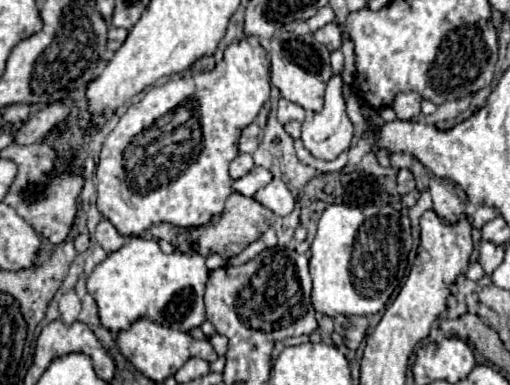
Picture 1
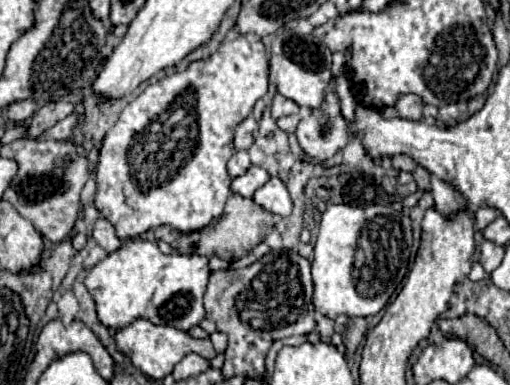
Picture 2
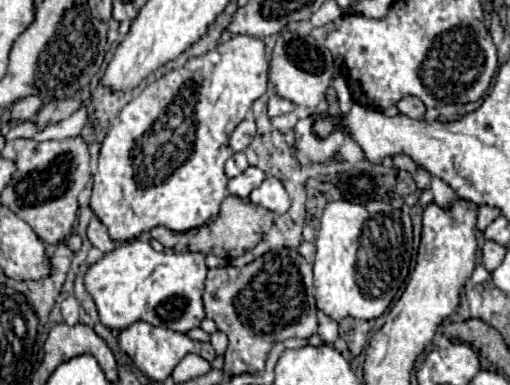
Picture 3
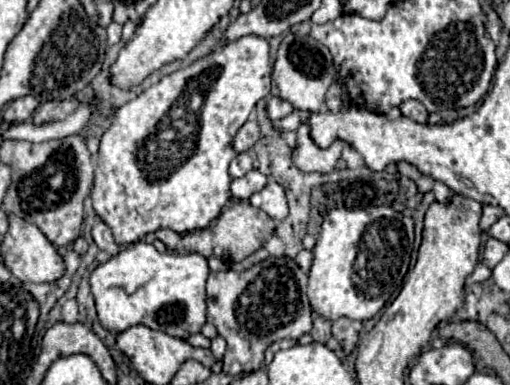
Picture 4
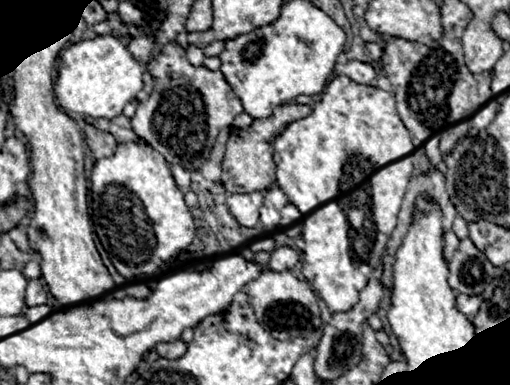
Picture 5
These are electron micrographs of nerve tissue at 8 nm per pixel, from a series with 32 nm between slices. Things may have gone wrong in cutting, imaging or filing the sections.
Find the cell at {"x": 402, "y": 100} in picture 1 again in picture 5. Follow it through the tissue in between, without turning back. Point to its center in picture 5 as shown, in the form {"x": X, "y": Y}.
{"x": 174, "y": 349}

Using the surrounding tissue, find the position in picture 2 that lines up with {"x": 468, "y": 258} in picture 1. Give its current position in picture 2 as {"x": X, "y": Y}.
{"x": 468, "y": 257}

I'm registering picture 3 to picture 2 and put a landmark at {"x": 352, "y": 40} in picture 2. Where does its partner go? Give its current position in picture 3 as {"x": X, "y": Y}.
{"x": 353, "y": 41}

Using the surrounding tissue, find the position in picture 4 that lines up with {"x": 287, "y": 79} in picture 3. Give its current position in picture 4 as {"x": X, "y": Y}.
{"x": 289, "y": 80}

